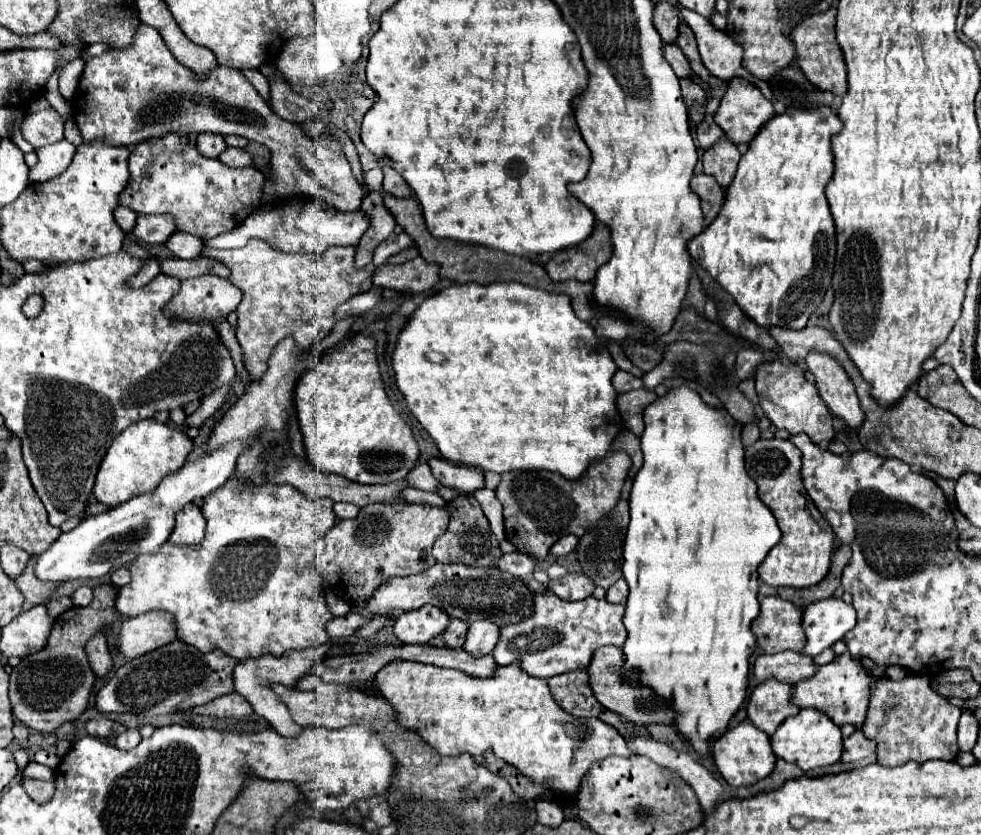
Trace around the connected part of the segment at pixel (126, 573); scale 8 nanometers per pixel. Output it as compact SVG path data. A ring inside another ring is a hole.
M122 566L122 568L118 568L118 570L112 572L112 584L114 586L126 586L128 582L130 582L130 570L128 570L128 566Z

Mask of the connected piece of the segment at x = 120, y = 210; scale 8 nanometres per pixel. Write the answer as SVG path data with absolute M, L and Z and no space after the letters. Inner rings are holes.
M118 206L116 212L114 212L114 218L116 218L116 224L124 232L130 232L134 228L134 224L136 224L136 214L130 208L126 208L126 206Z

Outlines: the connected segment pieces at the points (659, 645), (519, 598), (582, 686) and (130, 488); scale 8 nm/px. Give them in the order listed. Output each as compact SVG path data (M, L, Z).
M680 386L680 388L672 388L658 402L650 404L644 410L644 422L646 422L646 428L644 428L644 434L640 438L642 440L644 464L638 470L634 484L632 484L630 524L628 524L626 542L624 542L624 568L622 568L622 572L624 572L624 578L628 582L630 594L628 594L628 600L626 600L626 612L622 616L624 628L628 630L628 638L622 646L622 652L624 652L622 668L636 668L640 682L646 684L646 688L650 688L656 696L664 698L666 704L670 704L670 708L674 708L674 712L678 712L678 724L674 728L692 744L696 754L704 756L704 754L710 752L710 740L714 740L714 738L718 738L720 734L726 732L730 718L736 714L736 710L746 700L748 686L750 686L750 656L756 650L756 638L750 630L750 624L760 612L758 572L756 570L762 564L762 560L766 558L766 554L778 544L780 528L778 528L776 518L770 512L770 508L766 508L766 504L762 504L762 500L758 500L756 482L752 478L748 478L748 474L744 470L744 446L740 442L742 424L734 422L732 416L728 416L726 410L710 408L708 404L702 402L702 398L694 390Z
M434 564L422 574L392 578L382 584L366 610L370 614L394 614L416 610L424 604L432 604L448 612L450 618L466 620L468 624L478 620L492 620L498 626L518 624L534 614L532 590L522 578L510 576L500 568L466 568L466 564Z
M586 670L554 676L548 680L548 686L554 700L576 718L596 718L602 712L602 704L598 704L590 690Z
M152 418L134 422L122 434L118 434L108 448L94 484L94 498L102 504L116 506L138 494L152 492L164 476L176 472L186 462L186 456L192 450L192 440L168 424L156 422Z

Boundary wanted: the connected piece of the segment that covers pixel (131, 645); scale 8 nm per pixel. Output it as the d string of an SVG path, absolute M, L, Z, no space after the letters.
M148 612L122 622L120 628L120 652L132 660L156 648L174 642L176 624L168 612Z

